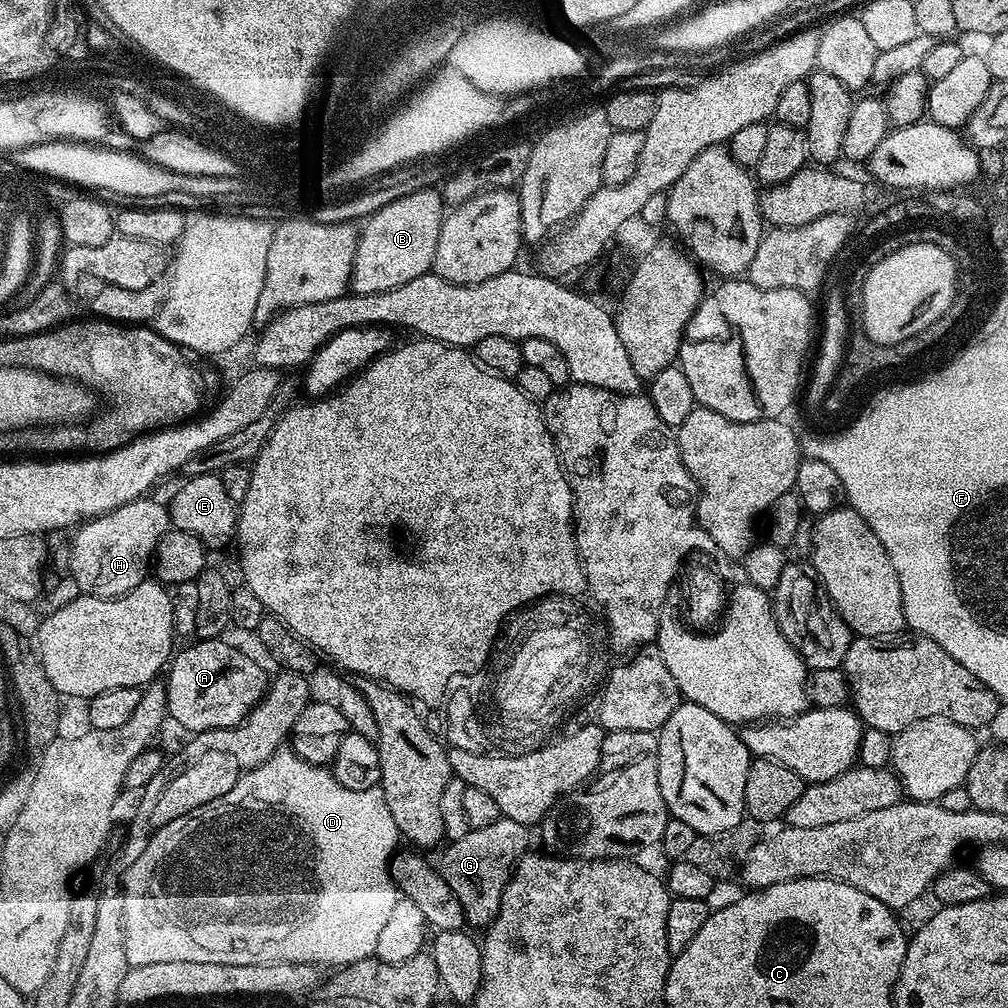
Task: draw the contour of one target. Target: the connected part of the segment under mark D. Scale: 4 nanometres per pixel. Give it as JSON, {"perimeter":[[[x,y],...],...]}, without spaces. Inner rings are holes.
{"perimeter":[[[281,750],[275,752],[270,759],[262,762],[258,767],[243,773],[239,782],[234,786],[234,790],[230,790],[230,794],[223,796],[219,802],[227,806],[223,816],[202,814],[205,836],[188,836],[185,840],[163,840],[163,835],[157,834],[148,843],[146,850],[142,850],[140,857],[128,867],[128,872],[122,881],[122,891],[124,894],[124,937],[126,938],[126,958],[129,965],[137,968],[138,966],[150,966],[154,962],[222,962],[223,964],[233,964],[234,966],[246,966],[247,964],[273,964],[274,962],[283,961],[307,961],[317,966],[329,966],[328,964],[343,966],[345,964],[353,964],[359,960],[369,959],[378,946],[378,934],[382,931],[382,925],[388,921],[390,910],[394,910],[398,899],[398,889],[390,871],[390,861],[398,848],[398,845],[396,845],[398,833],[394,826],[394,818],[390,815],[390,806],[386,806],[386,798],[379,787],[374,787],[370,790],[346,790],[346,786],[342,786],[337,782],[327,767],[306,762],[291,750]]]}

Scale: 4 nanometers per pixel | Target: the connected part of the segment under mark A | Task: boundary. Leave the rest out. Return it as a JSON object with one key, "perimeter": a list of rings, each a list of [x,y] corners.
{"perimeter":[[[217,638],[215,640],[201,640],[197,639],[196,644],[192,644],[189,648],[184,648],[175,653],[173,655],[170,663],[166,668],[166,677],[168,676],[168,680],[166,679],[166,687],[168,690],[168,714],[171,720],[171,723],[181,724],[182,727],[188,731],[188,734],[195,734],[197,732],[205,732],[206,730],[210,730],[211,728],[234,728],[236,725],[240,724],[245,718],[250,714],[250,710],[254,707],[255,704],[260,703],[260,699],[263,698],[264,693],[267,692],[268,686],[270,683],[269,673],[264,673],[264,668],[259,664],[258,661],[255,660],[252,656],[247,656],[244,652],[239,652],[238,649],[235,648],[232,644],[227,644],[224,641],[224,638]]]}

